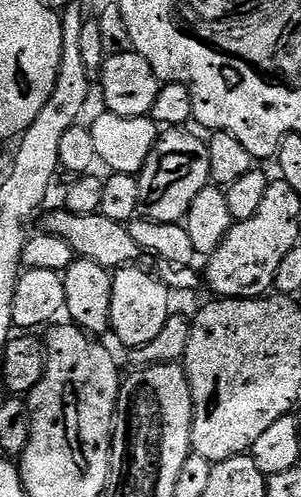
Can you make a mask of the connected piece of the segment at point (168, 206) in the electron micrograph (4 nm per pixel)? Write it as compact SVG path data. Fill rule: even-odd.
M186 128L167 129L159 137L158 143L154 145L142 173L137 175L140 184L141 217L150 218L153 222L182 222L188 208L192 208L192 200L196 200L196 196L200 196L204 187L211 185L206 142L198 139L194 134L189 134L188 131L189 129Z

